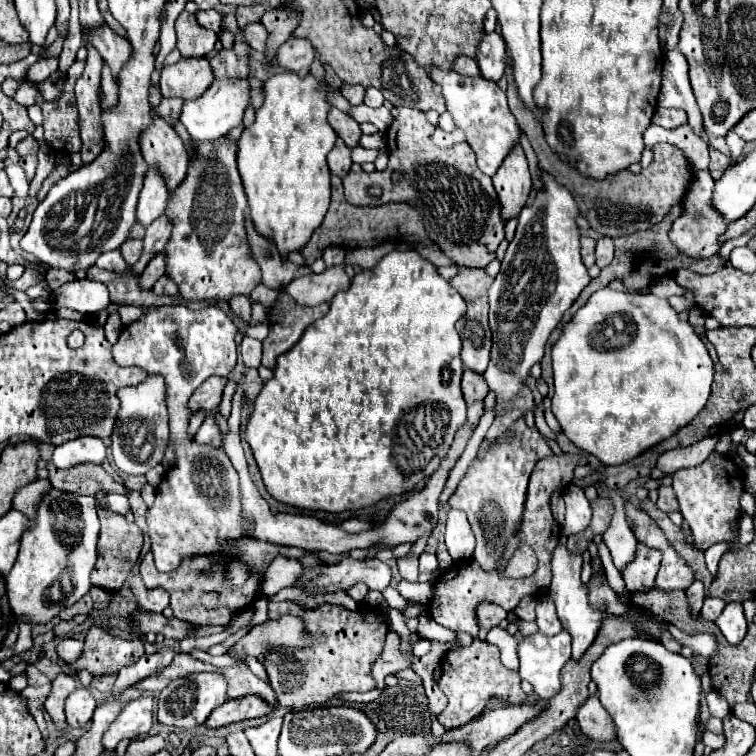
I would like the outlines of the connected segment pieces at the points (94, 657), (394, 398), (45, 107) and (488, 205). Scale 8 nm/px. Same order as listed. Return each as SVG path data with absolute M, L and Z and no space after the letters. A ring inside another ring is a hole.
M92 628L84 640L82 656L70 664L74 672L88 668L94 676L98 674L116 674L126 664L144 654L144 644L138 638L116 638L100 628Z
M394 250L394 252L386 254L374 268L358 272L352 278L350 286L346 290L340 290L332 298L328 314L322 316L320 320L312 322L304 330L302 338L288 352L278 356L278 364L274 368L274 378L264 382L264 388L254 402L254 412L252 412L250 424L246 428L246 442L250 444L250 448L254 452L254 458L258 462L258 468L260 468L260 474L262 474L262 480L264 480L268 492L278 502L284 502L290 506L338 514L344 510L372 506L378 500L388 498L388 496L398 496L398 494L414 488L416 484L420 484L424 476L432 474L440 466L440 460L448 454L448 450L454 442L456 430L462 428L468 420L466 418L466 402L464 402L462 390L460 390L460 378L464 372L464 364L460 358L462 342L460 342L460 336L454 328L456 320L460 316L464 316L464 312L466 312L466 302L460 296L460 292L456 288L452 288L452 284L438 274L438 268L430 260L422 258L416 250ZM442 410L448 412L448 418L440 418Z
M78 60L70 66L70 70L66 72L64 90L56 100L46 102L40 92L36 96L36 104L42 108L44 116L44 138L52 150L62 154L72 154L82 148L78 108L74 100L74 84L82 76L82 70L84 64Z
M400 108L398 118L394 118L386 132L390 148L388 168L384 172L364 172L358 164L354 164L352 172L344 178L346 200L354 206L408 202L422 216L428 236L450 260L464 268L484 268L496 258L496 248L504 240L506 228L492 178L478 170L474 152L466 142L456 144L456 148L442 150L432 142L432 134L434 126L426 120L424 112ZM394 172L402 172L400 182L392 182ZM372 184L382 188L382 196L372 196L368 192Z

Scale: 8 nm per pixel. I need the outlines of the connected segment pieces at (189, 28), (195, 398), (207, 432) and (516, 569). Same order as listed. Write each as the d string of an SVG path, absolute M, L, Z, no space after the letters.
M186 10L176 18L176 36L182 58L204 58L214 50L214 44L218 40L212 30L202 28L196 16Z
M210 376L204 384L200 384L192 392L192 396L188 400L190 412L200 412L200 410L210 412L210 410L214 410L220 404L224 386L226 386L226 378L222 378L222 376Z
M208 416L204 422L202 422L202 426L200 426L200 430L198 430L198 434L196 434L196 438L194 438L198 444L202 444L202 446L220 446L222 444L222 440L220 440L220 430L218 430L218 426L214 424L214 418L212 416Z
M518 544L518 548L510 556L510 560L506 562L506 568L502 570L502 576L522 578L522 576L530 576L534 570L536 570L534 550L530 546L526 546L526 544Z

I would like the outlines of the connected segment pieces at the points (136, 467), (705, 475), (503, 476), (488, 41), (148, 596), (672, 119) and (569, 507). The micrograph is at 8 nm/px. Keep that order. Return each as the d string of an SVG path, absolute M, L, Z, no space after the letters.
M148 376L144 384L120 388L120 420L112 432L112 456L116 466L134 476L142 476L164 458L168 446L168 410L166 410L166 390L162 376Z
M710 454L700 466L684 468L674 472L672 488L678 496L680 512L692 530L694 546L706 552L716 542L732 542L734 534L730 530L730 522L740 518L740 496L744 492L744 470L738 468L730 456Z
M518 418L510 426L510 432L516 432L516 440L498 440L492 446L490 454L472 462L472 466L460 480L456 492L448 500L450 508L464 510L468 514L472 532L476 536L474 560L486 572L498 570L498 560L502 558L508 542L518 534L524 516L528 478L536 460L540 460L540 456L552 454L540 432L536 428L528 428L524 418Z
M498 32L486 34L478 44L476 60L486 80L498 82L506 70L506 44Z
M132 576L130 578L130 586L134 588L134 596L136 596L140 608L144 608L146 612L160 614L170 604L170 592L168 590L164 590L164 588L148 590L142 584L142 578L140 576Z
M658 108L658 112L654 112L652 116L652 122L662 128L674 130L686 124L686 112L682 108Z
M568 484L562 492L566 505L565 520L561 525L561 533L570 536L582 532L590 524L590 502L584 496L584 490L576 484Z

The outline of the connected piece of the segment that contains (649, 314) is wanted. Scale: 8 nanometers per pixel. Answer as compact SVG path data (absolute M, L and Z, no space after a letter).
M602 288L598 292L594 292L588 302L574 314L572 322L568 322L564 326L562 336L558 338L558 342L552 346L552 366L554 366L554 396L552 396L552 414L556 416L556 420L562 426L562 432L584 452L596 456L602 464L622 464L628 462L632 458L636 458L638 454L642 454L644 450L668 440L670 436L674 436L680 428L684 428L686 424L690 424L696 414L706 406L708 396L710 396L710 384L714 378L714 362L704 346L704 342L698 338L698 334L694 332L694 328L688 322L682 322L678 312L668 304L668 300L658 298L654 294L628 294L628 292L616 292L610 288Z

